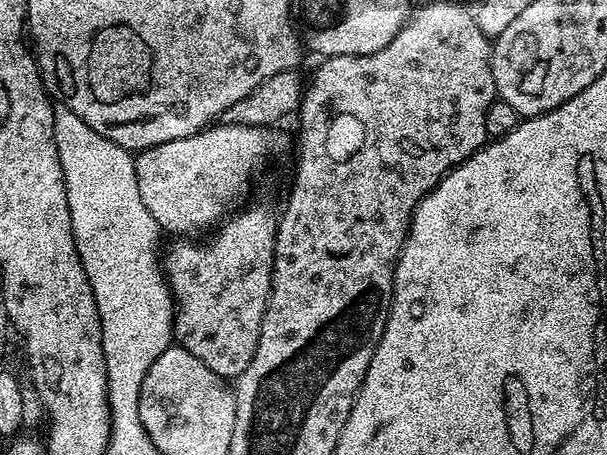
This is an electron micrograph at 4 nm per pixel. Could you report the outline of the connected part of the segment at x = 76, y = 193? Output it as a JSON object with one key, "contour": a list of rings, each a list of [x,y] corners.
{"contour":[[[56,103],[50,111],[51,133],[59,151],[63,181],[67,184],[67,201],[77,254],[89,278],[89,286],[95,295],[103,327],[107,395],[111,397],[111,428],[119,428],[119,436],[128,437],[131,434],[131,425],[139,423],[139,395],[145,382],[145,374],[149,374],[149,368],[153,366],[155,359],[173,344],[173,336],[163,338],[163,312],[149,312],[149,264],[151,268],[161,266],[161,229],[153,214],[149,214],[145,202],[141,202],[132,153],[117,146],[109,138],[97,134],[97,130],[90,128],[63,104]]]}

